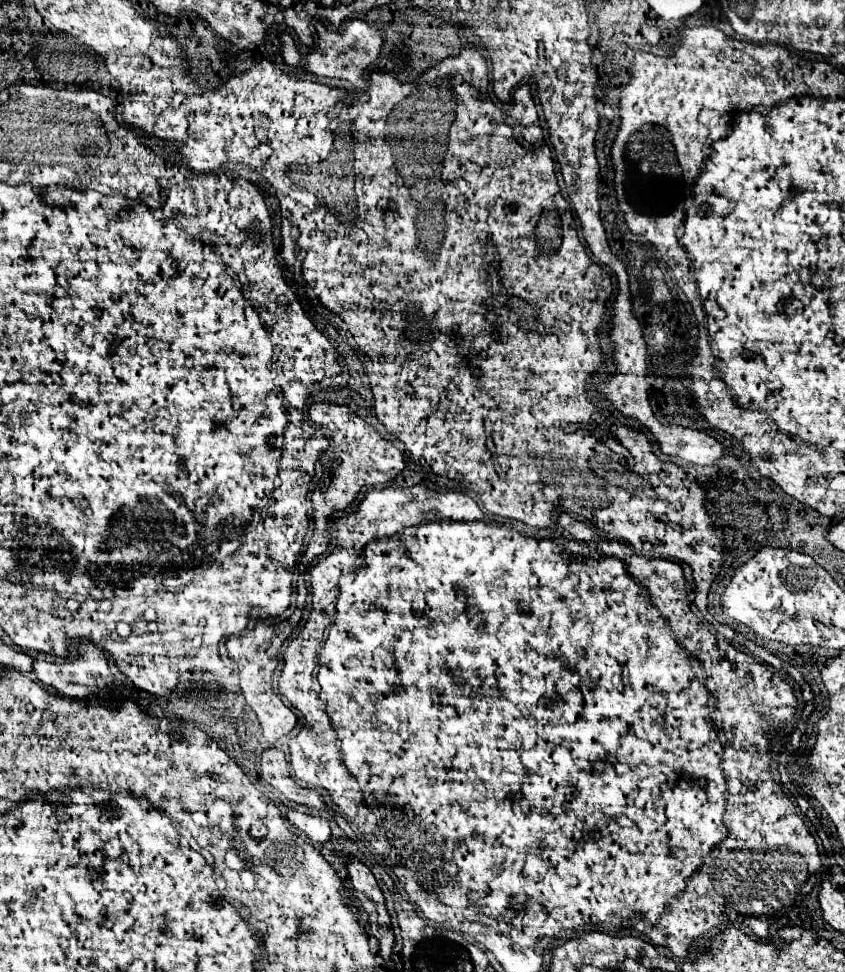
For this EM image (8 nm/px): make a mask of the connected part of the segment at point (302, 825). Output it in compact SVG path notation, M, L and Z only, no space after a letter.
M287 805L285 809L287 809L287 819L291 821L291 825L297 827L311 841L325 843L325 841L331 839L331 829L329 829L327 819L315 817L315 815L309 815L309 813L301 813L299 809L295 809L291 805Z

